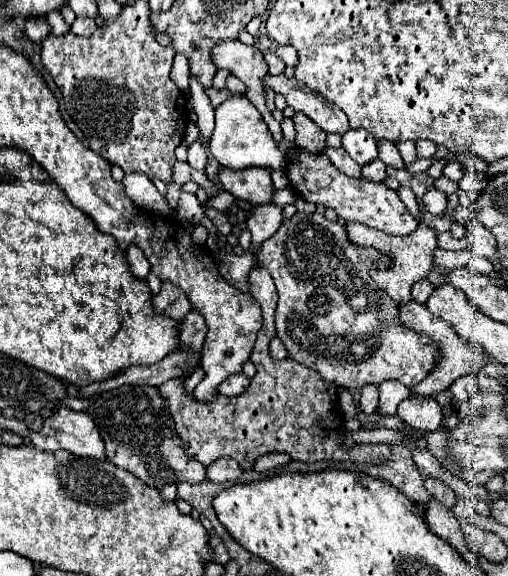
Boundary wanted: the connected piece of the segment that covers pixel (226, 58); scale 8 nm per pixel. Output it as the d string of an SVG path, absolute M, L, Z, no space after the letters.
M238 39L234 41L222 41L212 49L212 61L218 69L226 69L232 75L236 75L248 89L246 97L250 103L256 103L256 109L262 113L276 145L284 139L280 123L272 117L272 111L266 107L266 75L268 75L268 65L264 63L262 51L250 45L240 43Z

